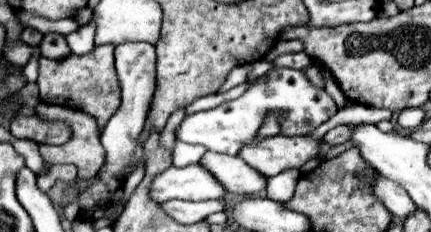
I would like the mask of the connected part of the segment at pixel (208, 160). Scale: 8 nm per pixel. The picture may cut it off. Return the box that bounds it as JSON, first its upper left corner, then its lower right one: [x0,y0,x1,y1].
[200,152,266,196]

